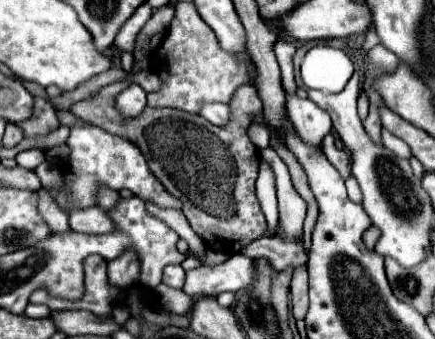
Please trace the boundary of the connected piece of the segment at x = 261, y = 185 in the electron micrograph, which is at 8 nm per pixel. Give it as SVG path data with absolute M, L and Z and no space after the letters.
M260 161L260 175L256 181L256 197L262 205L262 211L268 221L268 233L274 235L276 223L278 223L278 201L276 201L276 187L274 187L274 173L270 167L266 167L264 161Z

